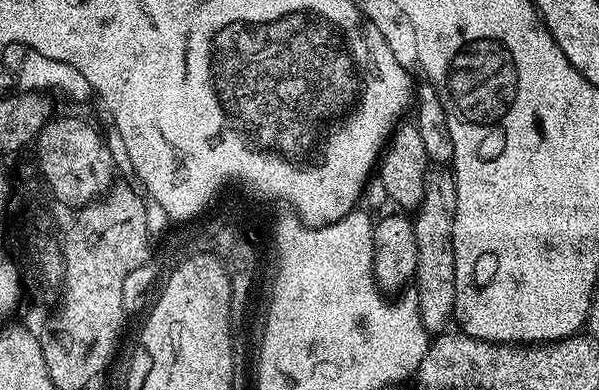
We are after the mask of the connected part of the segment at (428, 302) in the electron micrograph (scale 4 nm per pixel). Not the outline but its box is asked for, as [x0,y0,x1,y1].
[413,166,457,333]

